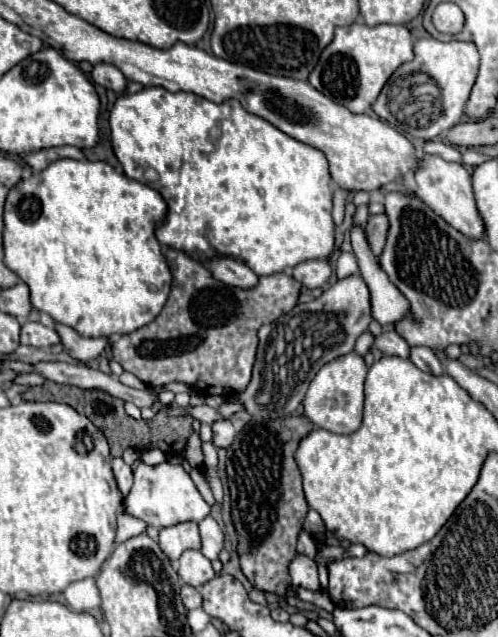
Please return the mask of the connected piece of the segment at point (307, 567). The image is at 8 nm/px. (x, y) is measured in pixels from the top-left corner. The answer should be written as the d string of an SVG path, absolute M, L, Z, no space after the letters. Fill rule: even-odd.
M300 554L298 558L292 560L290 576L292 576L294 586L302 586L302 588L308 588L308 590L320 590L316 562L312 558L304 556L304 554Z

